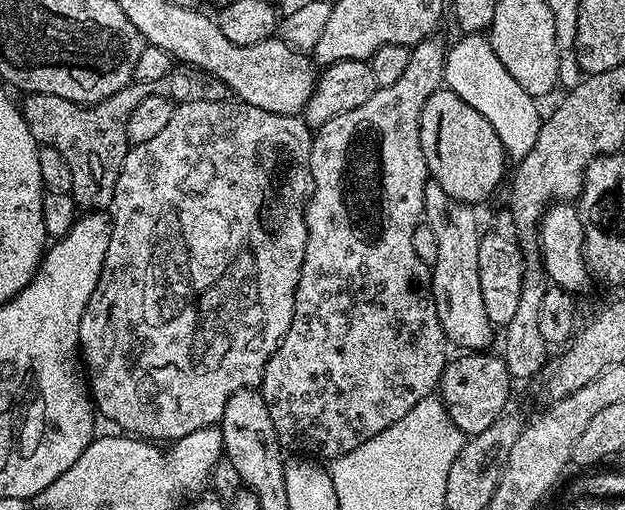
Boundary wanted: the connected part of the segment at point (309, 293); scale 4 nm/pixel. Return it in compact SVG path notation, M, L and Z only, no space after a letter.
M430 36L417 43L411 49L411 60L403 71L403 77L395 80L395 84L382 86L367 100L367 104L359 104L359 108L351 108L351 112L343 112L343 116L335 116L335 120L327 120L312 135L309 147L309 167L313 177L311 193L305 207L305 223L307 224L307 248L303 256L303 268L299 276L299 284L295 292L295 312L291 320L291 328L287 328L287 336L277 345L277 351L267 360L265 371L261 377L259 393L267 404L267 412L271 416L271 424L275 424L277 439L286 451L296 452L301 456L312 456L314 459L332 460L359 448L359 444L367 444L371 436L379 436L383 428L391 428L395 420L403 420L419 400L430 397L440 387L441 373L445 371L447 339L439 324L439 316L435 312L435 300L431 289L431 268L415 256L415 228L422 225L425 217L423 208L423 192L425 185L431 180L427 160L423 156L423 148L419 144L419 120L423 112L423 104L427 104L427 96L442 89L445 81L446 43L441 43L437 36Z

